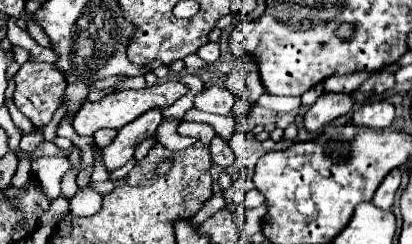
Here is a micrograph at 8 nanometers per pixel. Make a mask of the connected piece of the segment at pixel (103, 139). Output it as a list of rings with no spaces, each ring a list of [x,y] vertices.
[[[99,129],[99,131],[93,135],[93,139],[95,139],[95,143],[103,149],[103,147],[107,147],[107,145],[113,143],[115,135],[117,135],[115,129]]]

